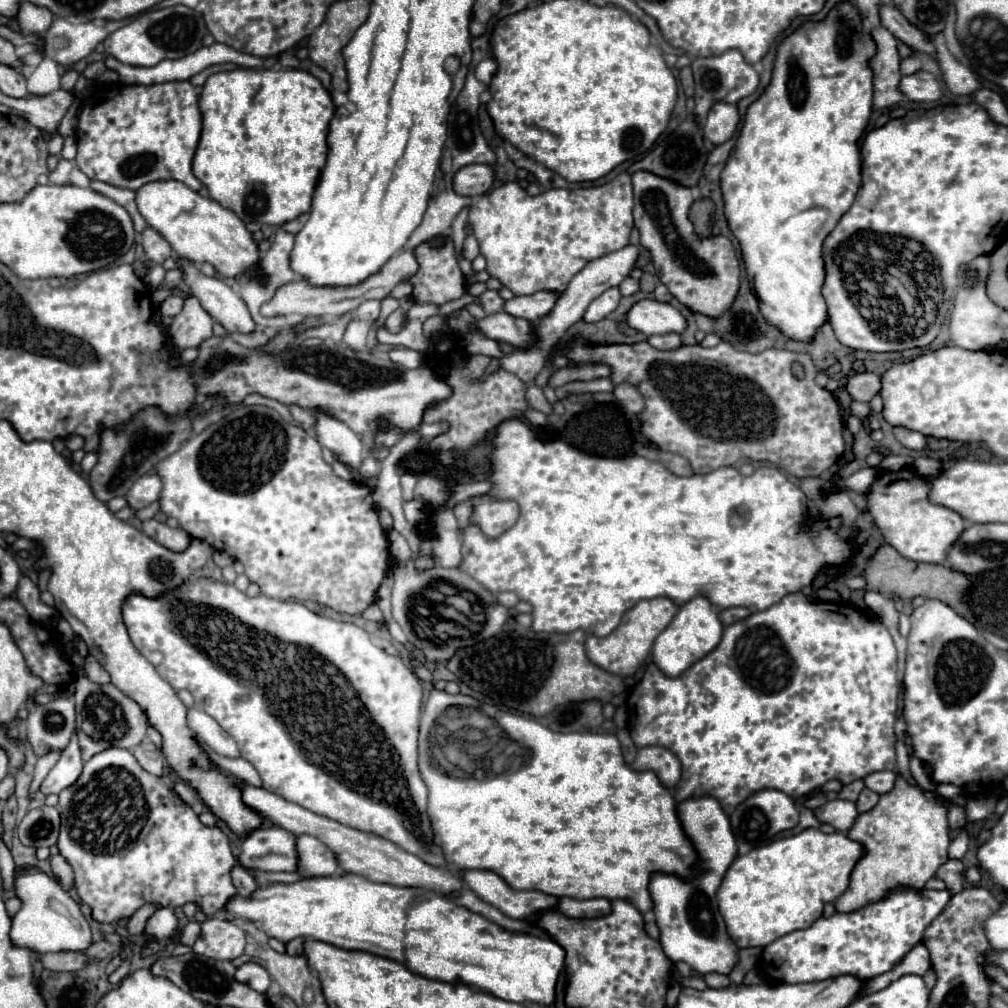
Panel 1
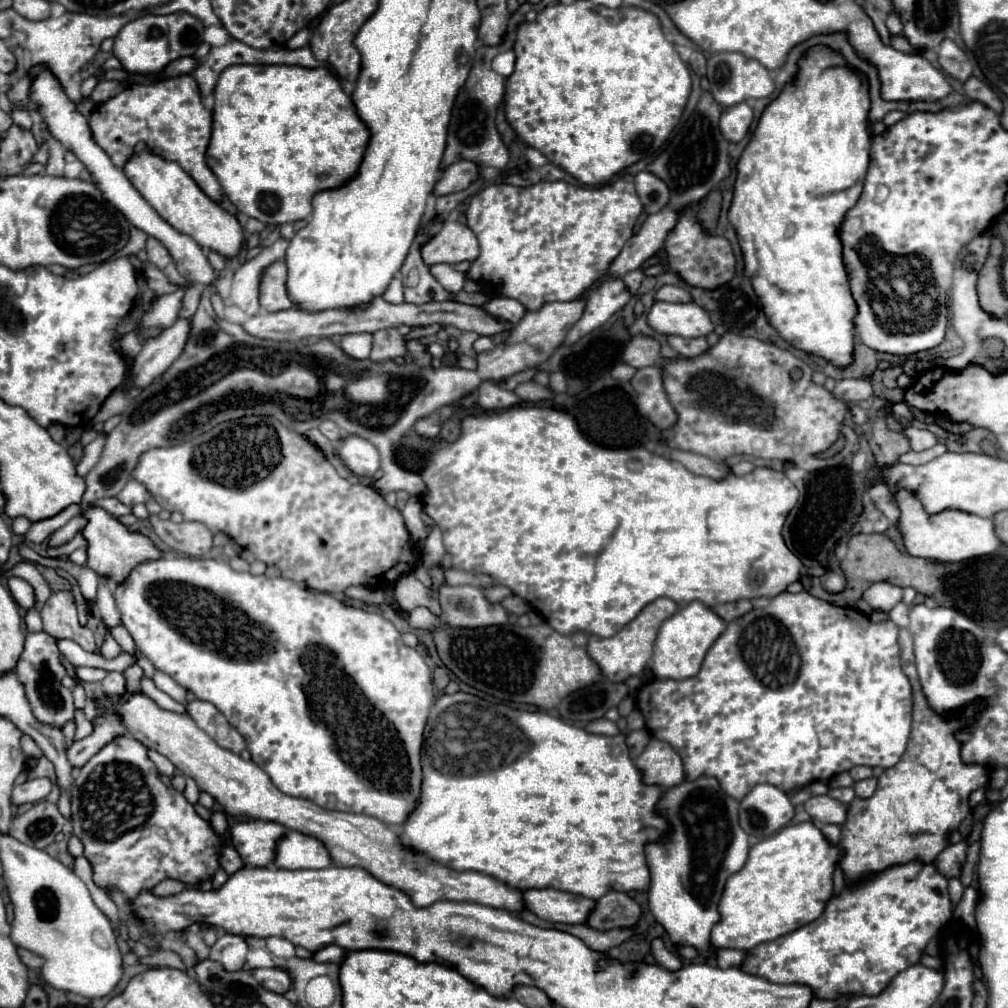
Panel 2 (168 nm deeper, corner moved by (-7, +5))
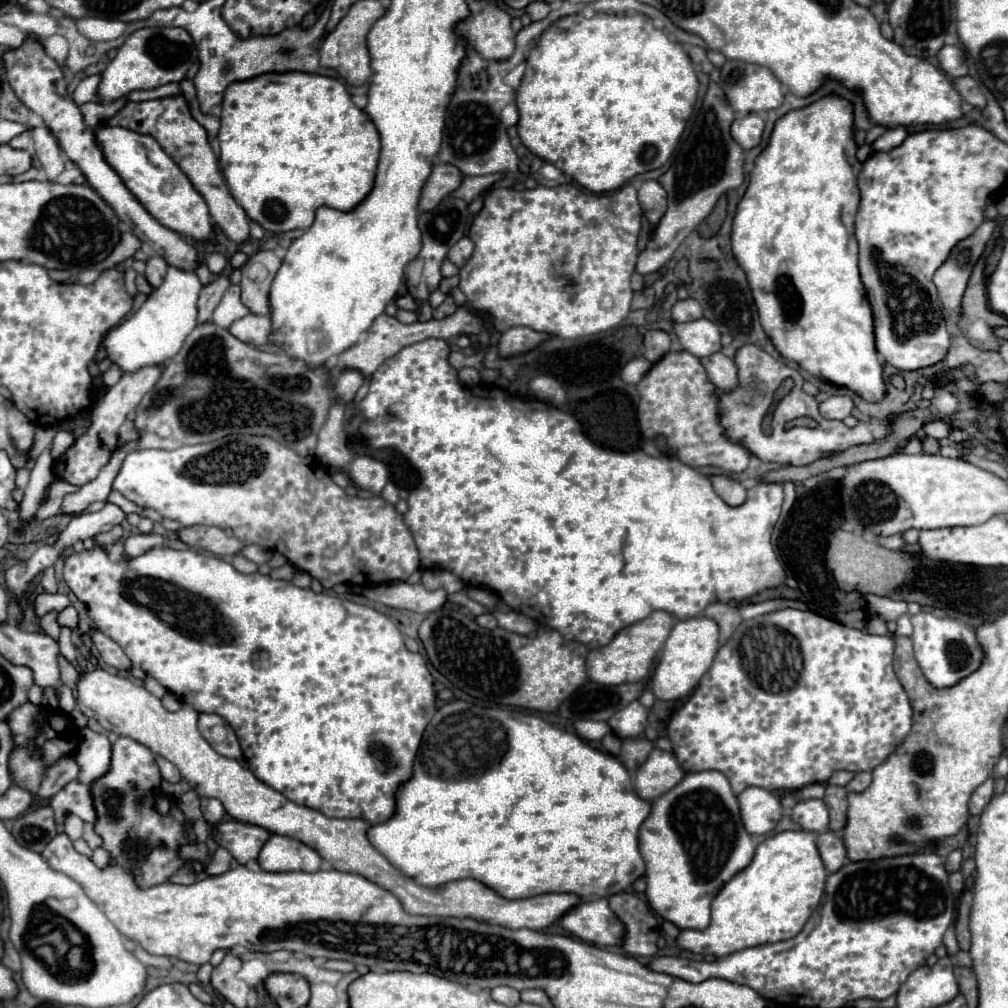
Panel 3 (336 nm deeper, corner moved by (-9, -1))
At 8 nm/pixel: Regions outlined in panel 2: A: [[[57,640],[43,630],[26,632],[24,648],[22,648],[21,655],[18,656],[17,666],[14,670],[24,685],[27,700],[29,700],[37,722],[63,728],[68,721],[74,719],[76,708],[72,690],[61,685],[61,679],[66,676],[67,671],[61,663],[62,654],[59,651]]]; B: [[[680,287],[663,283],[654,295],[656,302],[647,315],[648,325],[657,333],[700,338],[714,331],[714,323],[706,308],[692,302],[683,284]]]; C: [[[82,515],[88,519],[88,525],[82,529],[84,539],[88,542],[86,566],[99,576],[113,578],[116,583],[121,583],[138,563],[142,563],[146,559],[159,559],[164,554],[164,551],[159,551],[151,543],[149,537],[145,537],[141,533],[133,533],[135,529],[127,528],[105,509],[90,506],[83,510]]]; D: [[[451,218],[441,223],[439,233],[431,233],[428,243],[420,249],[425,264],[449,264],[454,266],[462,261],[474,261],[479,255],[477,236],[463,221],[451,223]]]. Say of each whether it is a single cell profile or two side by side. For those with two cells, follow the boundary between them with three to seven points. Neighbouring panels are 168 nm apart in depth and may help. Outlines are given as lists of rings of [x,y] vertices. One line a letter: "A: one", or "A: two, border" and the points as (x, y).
A: one
B: two, border (656, 301), (674, 302), (691, 302)
C: one
D: one

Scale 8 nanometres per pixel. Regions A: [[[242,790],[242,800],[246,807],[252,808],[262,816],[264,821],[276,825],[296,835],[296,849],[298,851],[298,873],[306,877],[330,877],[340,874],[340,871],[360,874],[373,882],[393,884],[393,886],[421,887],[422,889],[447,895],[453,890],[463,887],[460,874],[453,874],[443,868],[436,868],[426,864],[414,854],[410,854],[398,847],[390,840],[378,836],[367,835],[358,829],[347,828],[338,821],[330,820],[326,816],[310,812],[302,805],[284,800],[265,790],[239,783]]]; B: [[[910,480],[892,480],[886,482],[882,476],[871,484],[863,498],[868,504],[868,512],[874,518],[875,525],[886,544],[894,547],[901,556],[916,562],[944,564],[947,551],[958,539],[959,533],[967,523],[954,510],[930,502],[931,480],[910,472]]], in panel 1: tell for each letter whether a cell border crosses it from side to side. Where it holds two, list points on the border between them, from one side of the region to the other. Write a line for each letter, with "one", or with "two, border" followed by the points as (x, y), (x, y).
A: two, border (297, 837), (300, 834), (318, 837), (332, 850), (339, 863), (340, 870)
B: one

